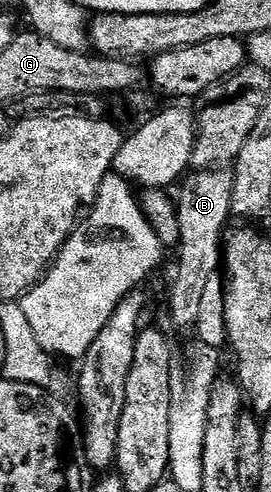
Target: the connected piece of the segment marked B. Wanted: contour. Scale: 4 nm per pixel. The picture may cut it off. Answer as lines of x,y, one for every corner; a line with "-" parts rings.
225,167
194,170
181,181
176,192
176,207
180,222
180,238
176,245
178,265
174,268
174,281
170,284
170,316
182,328
193,329
199,313
200,297
208,276
219,271
222,260
221,245
224,233
232,220
233,171

